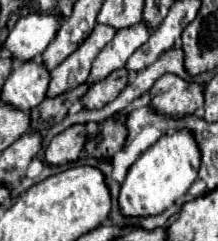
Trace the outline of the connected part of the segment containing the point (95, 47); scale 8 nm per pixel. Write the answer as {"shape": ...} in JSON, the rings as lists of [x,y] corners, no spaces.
{"shape":[[[96,25],[94,31],[90,33],[90,37],[80,43],[78,51],[74,51],[68,59],[64,59],[52,73],[50,73],[50,83],[48,83],[48,91],[46,97],[58,97],[64,95],[72,89],[76,89],[78,85],[86,83],[86,77],[90,73],[92,61],[94,57],[100,53],[100,49],[112,41],[114,37],[114,29],[106,27],[106,25]]]}

